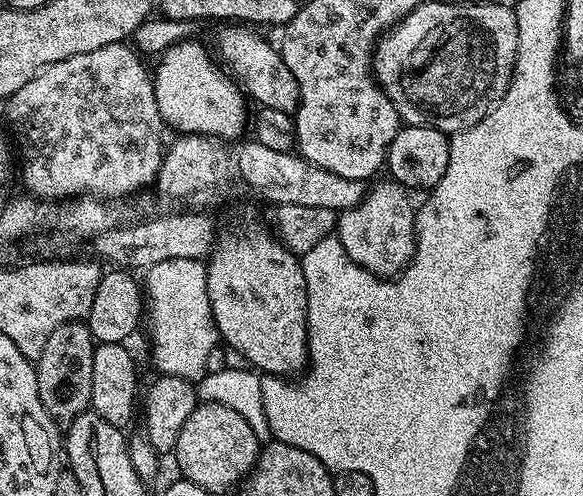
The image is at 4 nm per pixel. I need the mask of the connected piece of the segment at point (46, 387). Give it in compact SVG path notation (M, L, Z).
M85 321L65 322L48 336L48 344L44 344L44 352L36 360L38 372L38 391L44 408L59 424L69 424L76 416L87 413L91 409L92 400L92 356L96 343L90 334L89 325Z

